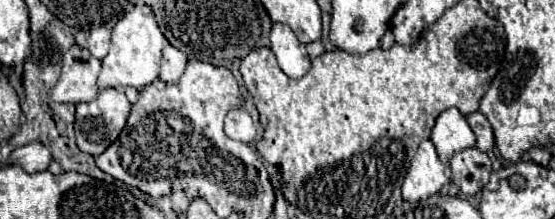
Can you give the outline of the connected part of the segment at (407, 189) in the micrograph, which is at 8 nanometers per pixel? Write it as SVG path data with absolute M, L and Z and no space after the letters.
M430 140L418 146L416 156L410 162L408 174L402 182L402 198L408 202L418 202L440 192L444 184L450 182L450 166L438 160L436 148Z

